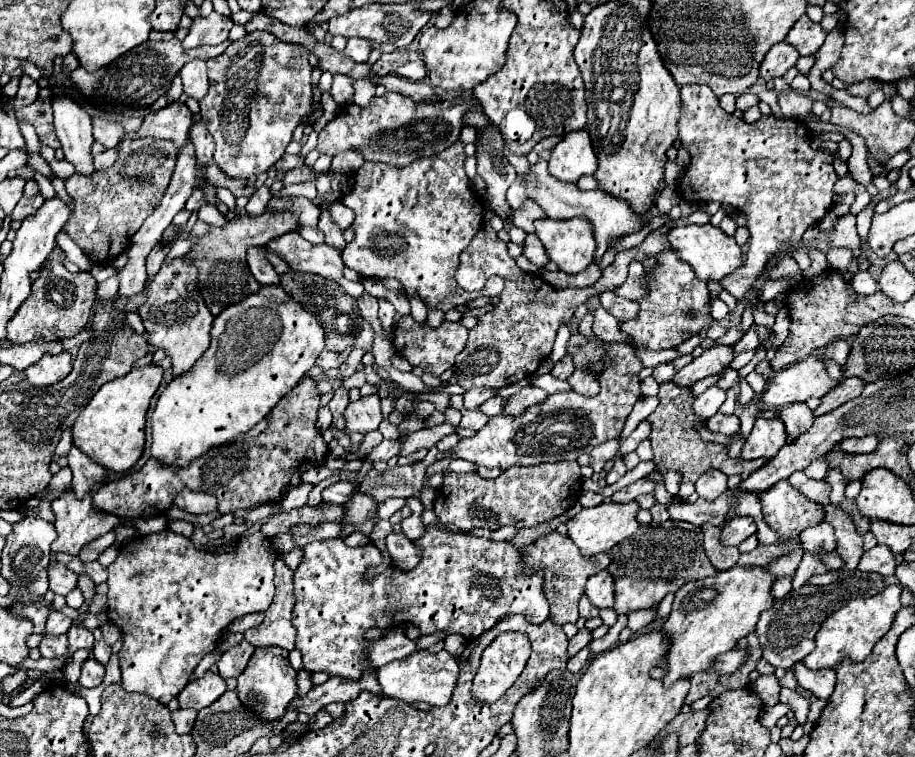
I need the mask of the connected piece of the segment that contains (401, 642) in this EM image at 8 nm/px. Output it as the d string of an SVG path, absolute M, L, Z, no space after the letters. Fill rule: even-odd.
M393 629L387 633L385 639L381 641L375 641L369 649L369 659L373 659L373 667L381 667L389 661L395 661L395 659L405 659L409 657L411 653L419 651L417 649L417 643L411 641L403 629Z

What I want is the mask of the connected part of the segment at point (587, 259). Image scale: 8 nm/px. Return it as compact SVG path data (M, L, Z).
M541 219L535 223L535 235L543 243L547 257L557 263L557 267L569 275L585 271L595 255L593 231L585 219Z

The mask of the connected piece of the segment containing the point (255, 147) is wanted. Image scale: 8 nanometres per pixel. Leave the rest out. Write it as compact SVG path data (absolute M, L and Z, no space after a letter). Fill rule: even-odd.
M251 31L247 33L243 39L237 39L229 45L229 49L225 49L225 53L213 57L207 61L207 69L209 69L209 93L199 101L199 107L201 107L201 115L205 119L205 125L209 127L209 133L213 135L215 139L215 155L213 155L213 161L215 165L229 177L233 179L249 179L251 175L263 175L267 173L285 153L291 137L293 137L293 131L297 125L301 125L301 121L311 113L311 103L313 103L313 95L311 95L311 65L309 65L309 51L299 45L299 43L285 43L281 39L277 39L273 33L269 31Z

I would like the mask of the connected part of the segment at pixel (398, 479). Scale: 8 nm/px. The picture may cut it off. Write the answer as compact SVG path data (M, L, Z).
M429 449L427 457L417 465L405 465L405 467L389 467L385 473L377 473L375 469L363 479L359 485L361 491L369 491L379 501L385 501L387 497L415 497L421 499L423 479L425 471L431 463L437 461L438 449Z

